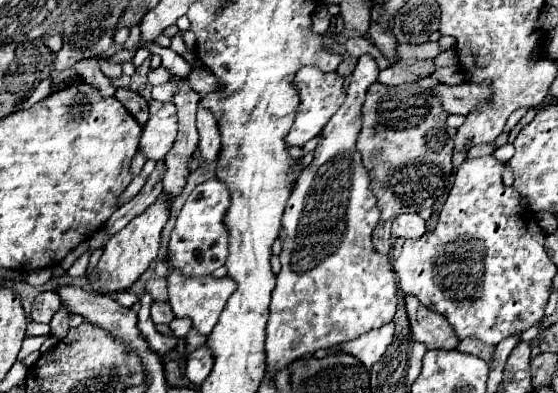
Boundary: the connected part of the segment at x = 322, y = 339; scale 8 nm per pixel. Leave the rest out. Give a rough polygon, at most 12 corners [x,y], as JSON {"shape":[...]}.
{"shape":[[361,55],[281,221],[265,375],[393,321]]}

